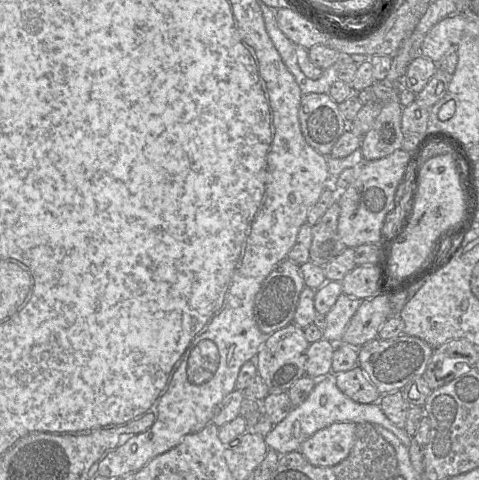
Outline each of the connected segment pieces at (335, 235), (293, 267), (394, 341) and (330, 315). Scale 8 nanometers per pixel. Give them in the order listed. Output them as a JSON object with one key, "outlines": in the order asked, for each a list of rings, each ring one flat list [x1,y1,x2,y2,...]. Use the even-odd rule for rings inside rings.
{"outlines":[[[334,202,312,226,310,261,325,266,346,248,338,232,339,204]],[[286,258,266,277,254,301,260,331,267,335,293,322,300,293,305,287,299,265]],[[407,334,381,340,376,338,358,349,358,365,381,395,399,391,410,381,423,376,434,349,424,340]],[[341,294,334,307,326,315,323,338,332,343,341,343,344,332,362,300]]]}

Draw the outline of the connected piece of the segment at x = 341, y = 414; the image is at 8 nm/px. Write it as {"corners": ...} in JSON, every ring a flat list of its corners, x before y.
{"corners":[[335,374,316,381,314,389,308,398,298,406,294,406,289,414,264,437,269,449,275,450,280,456,300,449,301,444,319,430,322,430,336,422,371,423,375,426,383,426,397,436,401,442,409,448,412,437,406,430,397,427,384,414,379,403,363,404,346,396,335,382]]}

